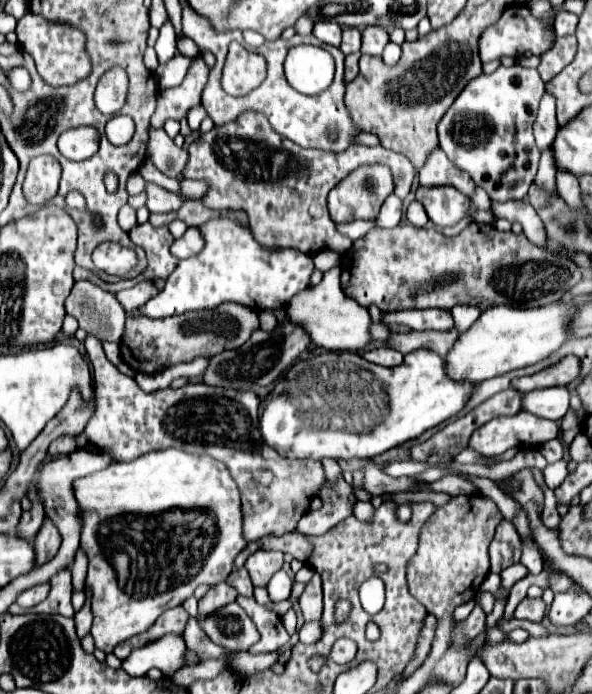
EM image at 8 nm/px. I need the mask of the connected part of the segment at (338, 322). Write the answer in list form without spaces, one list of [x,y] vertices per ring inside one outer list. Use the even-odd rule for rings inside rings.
[[[335,266],[325,272],[323,280],[317,286],[307,288],[301,294],[293,296],[293,300],[287,306],[287,314],[293,316],[293,320],[297,320],[297,324],[301,324],[309,332],[315,346],[321,346],[327,350],[357,352],[357,350],[363,350],[371,340],[371,334],[369,334],[371,316],[367,308],[363,308],[353,298],[343,294],[339,284],[339,274],[341,274],[341,268]]]

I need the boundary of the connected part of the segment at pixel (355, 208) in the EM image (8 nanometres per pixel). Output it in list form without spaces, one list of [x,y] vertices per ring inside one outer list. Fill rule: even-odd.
[[[361,166],[353,170],[347,178],[343,178],[329,192],[329,214],[335,222],[353,222],[357,218],[373,220],[377,218],[381,204],[389,194],[393,194],[393,190],[395,190],[395,182],[387,166]]]

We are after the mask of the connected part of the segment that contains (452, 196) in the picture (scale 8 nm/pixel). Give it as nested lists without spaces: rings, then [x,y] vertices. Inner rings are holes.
[[[419,186],[417,200],[425,206],[425,212],[435,226],[455,226],[467,214],[469,208],[469,198],[453,186]]]

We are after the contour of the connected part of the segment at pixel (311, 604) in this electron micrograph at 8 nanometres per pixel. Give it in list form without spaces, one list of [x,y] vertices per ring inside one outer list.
[[[317,572],[309,580],[309,584],[305,586],[305,590],[303,590],[301,598],[299,598],[299,606],[301,606],[303,618],[307,622],[321,618],[321,612],[323,612],[323,590],[321,590],[321,576]]]

